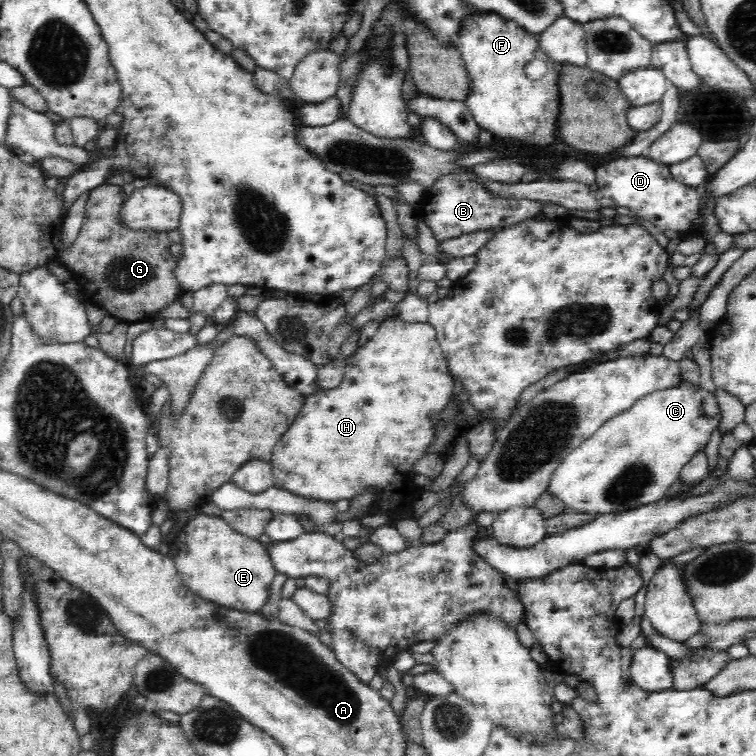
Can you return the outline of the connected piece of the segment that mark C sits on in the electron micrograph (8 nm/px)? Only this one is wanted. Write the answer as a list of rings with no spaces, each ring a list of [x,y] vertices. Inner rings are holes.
[[[685,381],[676,387],[651,391],[639,398],[627,411],[607,420],[590,438],[581,442],[577,449],[566,454],[554,469],[546,493],[558,497],[568,508],[572,506],[578,512],[596,513],[598,516],[622,513],[660,501],[667,497],[670,485],[679,478],[686,462],[698,449],[705,448],[710,432],[721,421],[721,409],[717,402],[719,396],[719,393],[707,392],[698,384]]]

